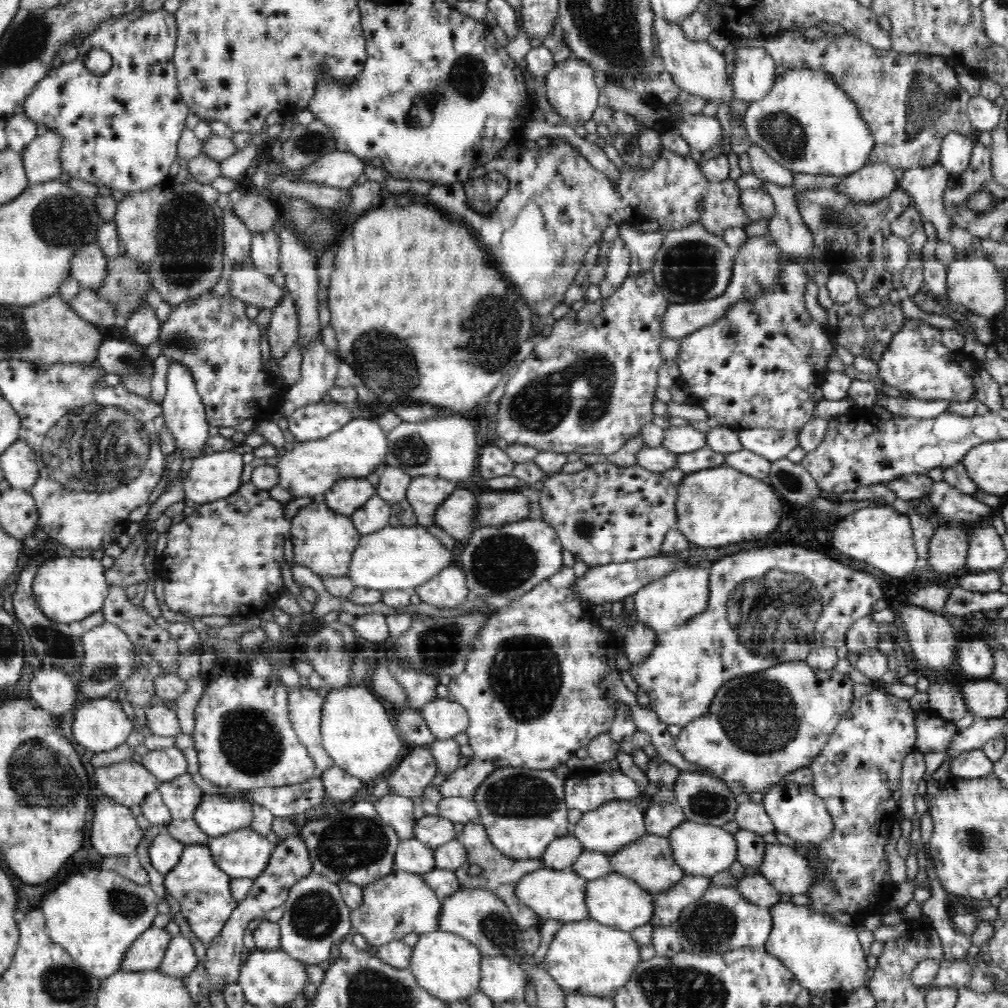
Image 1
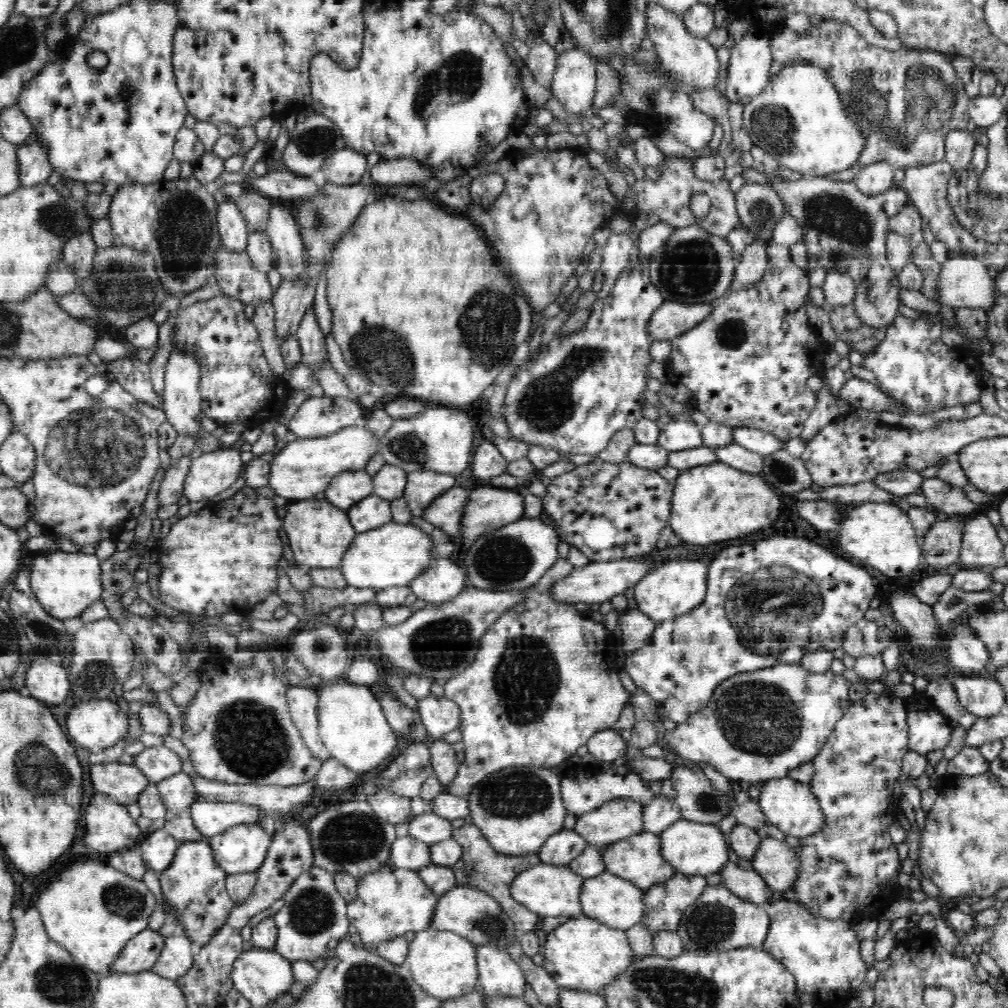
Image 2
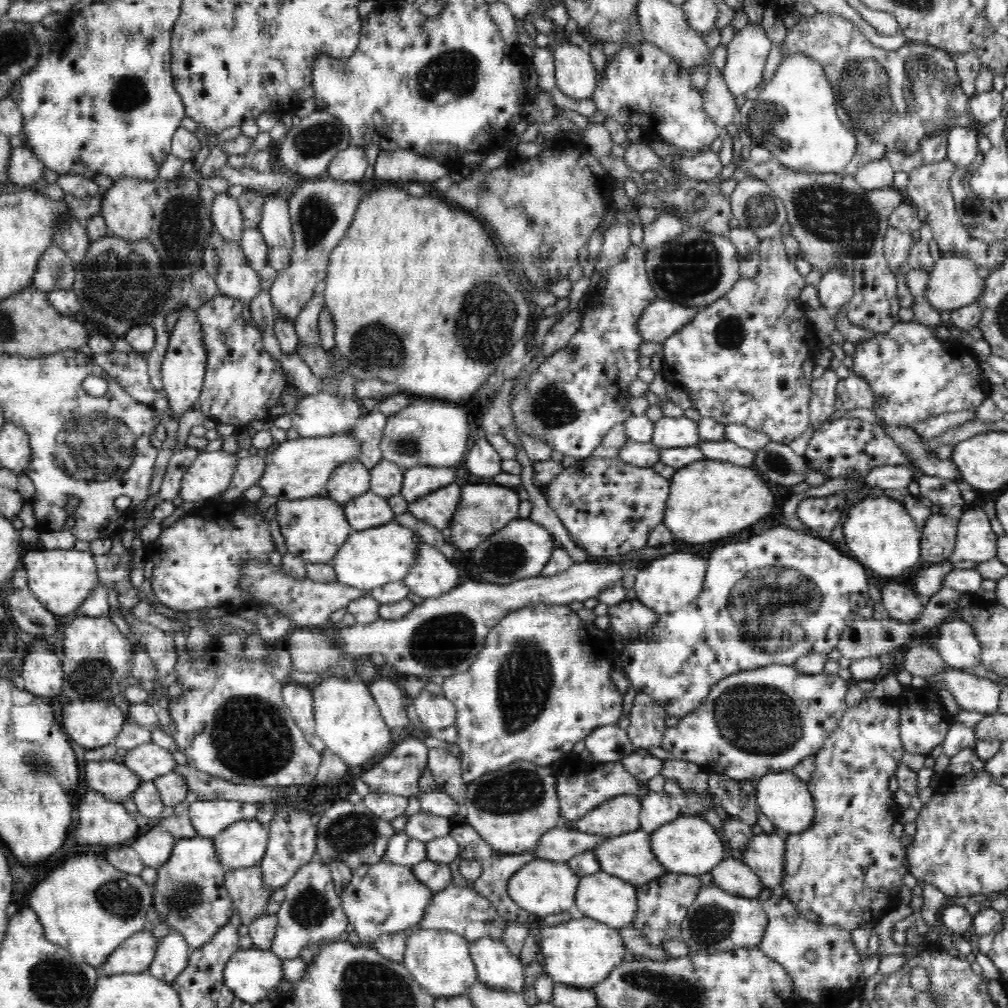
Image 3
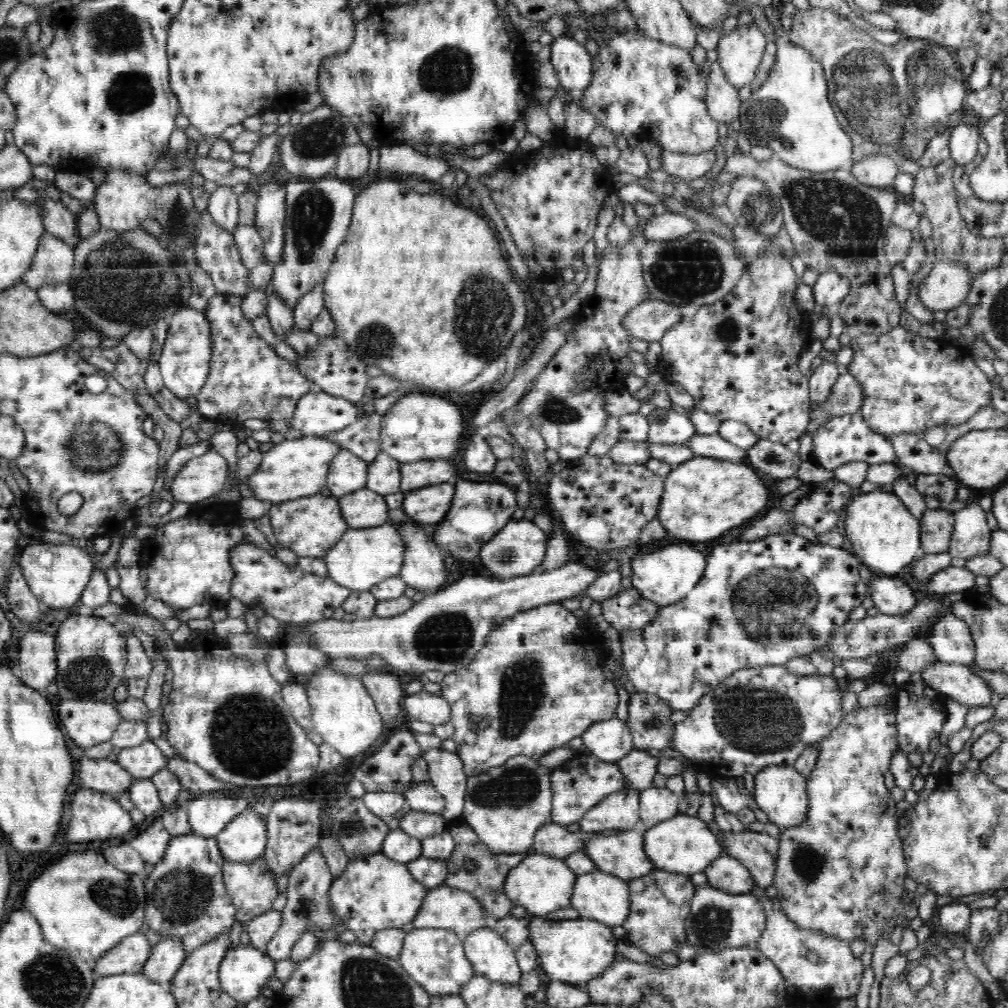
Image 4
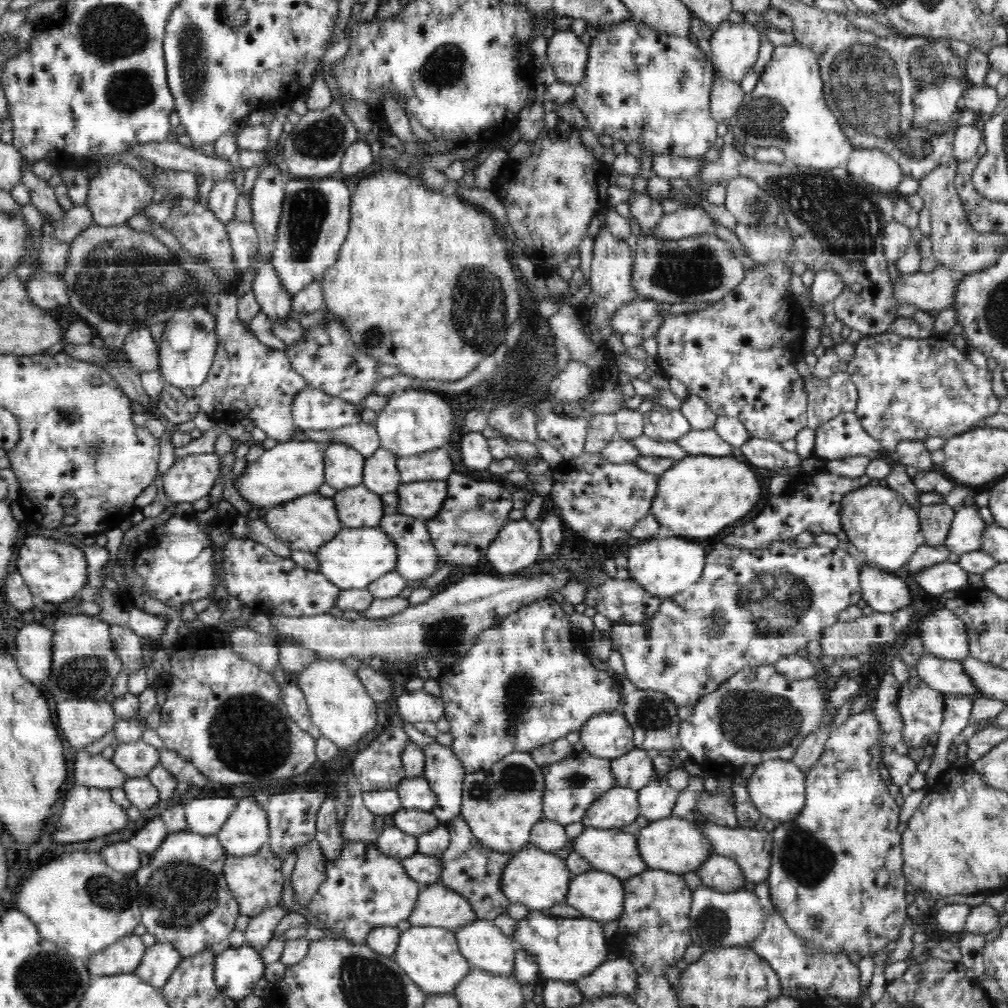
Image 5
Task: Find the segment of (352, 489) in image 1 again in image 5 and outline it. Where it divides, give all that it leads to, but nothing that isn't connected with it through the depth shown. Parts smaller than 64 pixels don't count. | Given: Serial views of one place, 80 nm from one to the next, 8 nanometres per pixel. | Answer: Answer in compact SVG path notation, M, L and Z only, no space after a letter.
M333 442L326 443L324 461L325 482L337 491L355 487L363 482L365 458L348 445Z

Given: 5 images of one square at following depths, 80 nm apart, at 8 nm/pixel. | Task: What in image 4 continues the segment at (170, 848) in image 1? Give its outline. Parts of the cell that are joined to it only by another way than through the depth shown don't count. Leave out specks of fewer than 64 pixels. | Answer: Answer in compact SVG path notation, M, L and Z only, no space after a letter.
M155 820L145 831L136 834L128 843L136 849L145 862L159 863L173 836L166 830L161 820Z

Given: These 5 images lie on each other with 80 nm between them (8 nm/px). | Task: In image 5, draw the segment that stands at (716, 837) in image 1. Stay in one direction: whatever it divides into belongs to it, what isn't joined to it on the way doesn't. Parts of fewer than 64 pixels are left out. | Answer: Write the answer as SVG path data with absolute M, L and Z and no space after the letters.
M670 816L649 822L646 827L638 830L637 835L640 856L649 869L659 869L678 875L695 872L704 860L713 854L711 841L699 831L699 825L696 821L688 821L686 818Z

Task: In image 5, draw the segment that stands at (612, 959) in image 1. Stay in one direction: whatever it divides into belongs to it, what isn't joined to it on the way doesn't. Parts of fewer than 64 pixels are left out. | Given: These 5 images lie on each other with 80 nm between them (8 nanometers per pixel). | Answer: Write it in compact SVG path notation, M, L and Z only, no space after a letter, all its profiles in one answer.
M528 910L525 918L517 920L512 939L518 949L525 950L538 963L539 972L546 979L575 982L607 962L608 938L604 937L602 925L590 917L560 918Z

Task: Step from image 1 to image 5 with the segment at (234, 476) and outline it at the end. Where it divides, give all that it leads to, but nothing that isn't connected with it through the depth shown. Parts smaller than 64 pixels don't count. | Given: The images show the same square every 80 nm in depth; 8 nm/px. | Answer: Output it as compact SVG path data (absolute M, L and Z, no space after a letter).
M214 453L193 454L175 459L163 475L164 497L173 503L190 502L208 496L218 483L222 460Z

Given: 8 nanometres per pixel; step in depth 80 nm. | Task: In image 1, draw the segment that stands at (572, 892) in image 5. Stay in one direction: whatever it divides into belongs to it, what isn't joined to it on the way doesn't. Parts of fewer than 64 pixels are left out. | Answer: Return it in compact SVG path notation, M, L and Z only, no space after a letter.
M617 873L606 874L603 878L589 881L585 903L591 919L624 931L632 931L638 926L644 926L654 918L653 894L642 889L632 879Z

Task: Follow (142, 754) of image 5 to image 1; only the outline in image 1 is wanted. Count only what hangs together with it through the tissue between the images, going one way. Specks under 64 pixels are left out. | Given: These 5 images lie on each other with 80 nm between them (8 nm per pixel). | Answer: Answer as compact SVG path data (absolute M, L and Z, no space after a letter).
M177 747L152 750L142 755L139 763L148 769L159 782L166 782L187 773L186 756Z

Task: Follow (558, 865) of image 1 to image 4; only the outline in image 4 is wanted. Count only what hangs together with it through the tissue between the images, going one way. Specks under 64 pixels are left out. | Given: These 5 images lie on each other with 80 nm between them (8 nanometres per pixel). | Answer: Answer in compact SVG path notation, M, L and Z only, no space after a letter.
M556 823L544 824L534 834L532 851L564 859L573 852L583 850L583 844L592 835L593 833L582 830L572 833L566 829L566 826Z

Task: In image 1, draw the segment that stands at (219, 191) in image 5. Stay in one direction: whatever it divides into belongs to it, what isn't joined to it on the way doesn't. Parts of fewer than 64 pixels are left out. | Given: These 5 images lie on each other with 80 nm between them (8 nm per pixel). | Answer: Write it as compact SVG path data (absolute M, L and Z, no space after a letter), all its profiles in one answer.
M223 210L223 261L230 264L233 270L250 258L253 235L232 210Z

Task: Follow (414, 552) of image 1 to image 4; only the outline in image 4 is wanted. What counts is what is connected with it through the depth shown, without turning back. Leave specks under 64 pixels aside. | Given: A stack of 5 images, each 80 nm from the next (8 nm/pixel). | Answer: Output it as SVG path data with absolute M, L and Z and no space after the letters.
M391 523L366 529L348 529L340 542L324 556L327 576L352 591L369 591L384 579L396 578L400 574L405 562L406 545L401 530Z

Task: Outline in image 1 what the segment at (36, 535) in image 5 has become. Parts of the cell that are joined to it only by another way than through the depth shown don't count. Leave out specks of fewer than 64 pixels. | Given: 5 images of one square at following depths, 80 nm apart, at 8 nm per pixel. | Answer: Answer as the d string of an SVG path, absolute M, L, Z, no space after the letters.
M50 554L37 568L33 595L44 614L55 623L76 623L103 608L109 591L102 561L94 557L54 556Z

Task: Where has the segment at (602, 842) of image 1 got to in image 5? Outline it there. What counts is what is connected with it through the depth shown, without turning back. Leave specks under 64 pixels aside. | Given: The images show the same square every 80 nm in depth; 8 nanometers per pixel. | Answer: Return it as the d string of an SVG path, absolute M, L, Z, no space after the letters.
M614 787L604 792L581 822L584 827L617 829L632 824L640 817L638 791L628 787Z

